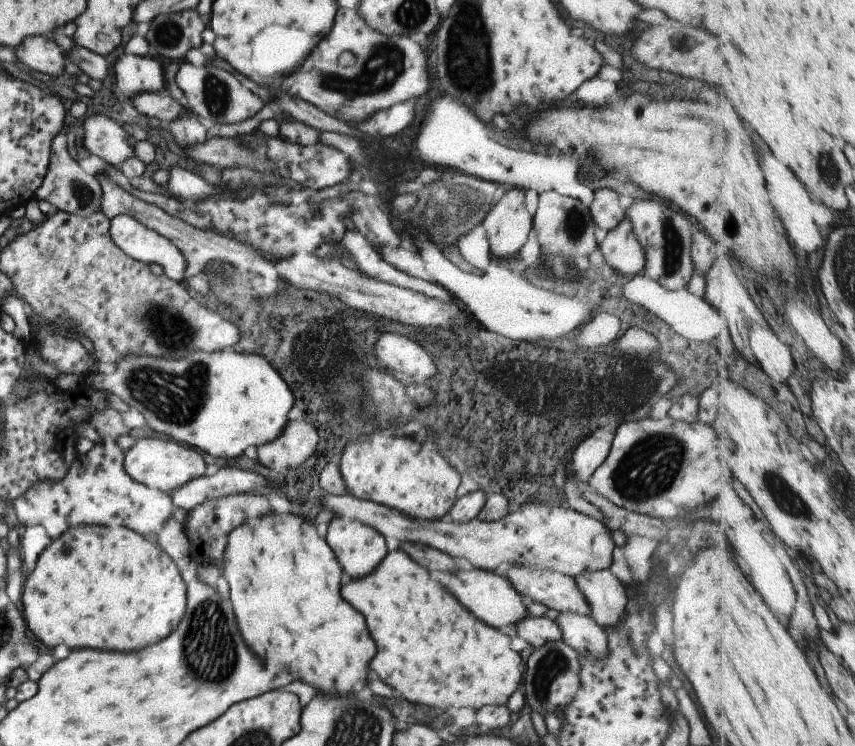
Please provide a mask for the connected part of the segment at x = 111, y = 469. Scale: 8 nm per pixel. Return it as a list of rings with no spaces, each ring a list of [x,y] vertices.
[[[100,438],[85,454],[78,455],[68,474],[56,482],[38,482],[24,496],[14,498],[13,508],[24,526],[44,526],[50,538],[60,538],[68,528],[82,524],[126,527],[143,537],[152,537],[172,517],[173,506],[167,493],[136,482],[124,470],[124,454],[114,438]]]

